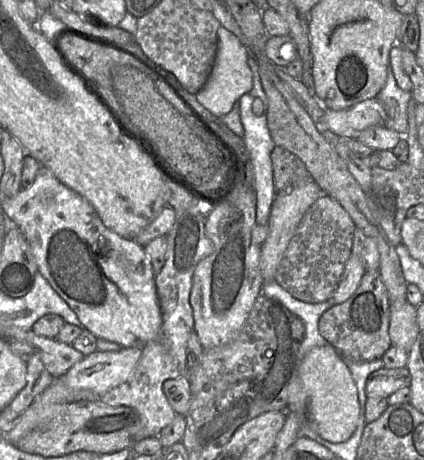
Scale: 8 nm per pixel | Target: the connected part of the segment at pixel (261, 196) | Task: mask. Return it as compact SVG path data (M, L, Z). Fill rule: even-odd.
M249 55L247 59L247 65L252 72L252 87L238 100L240 121L244 129L244 135L242 139L248 150L253 166L256 194L256 225L267 225L272 202L275 197L275 184L273 179L271 152L276 145L273 142L267 127L266 110L268 108L268 99L262 87L257 61ZM255 99L260 99L263 104L262 106L264 106L264 112L260 113L259 115L256 115L252 111L252 104Z

